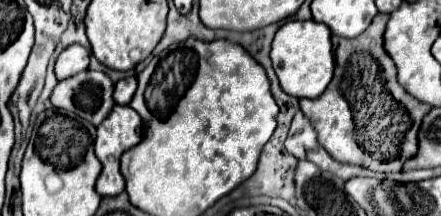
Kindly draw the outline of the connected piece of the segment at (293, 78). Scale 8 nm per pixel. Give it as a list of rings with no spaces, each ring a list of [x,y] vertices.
[[[290,20],[276,32],[270,58],[274,72],[280,80],[280,86],[286,94],[296,98],[318,98],[324,92],[324,88],[330,84],[334,72],[330,28],[314,20],[306,20],[306,22]]]

